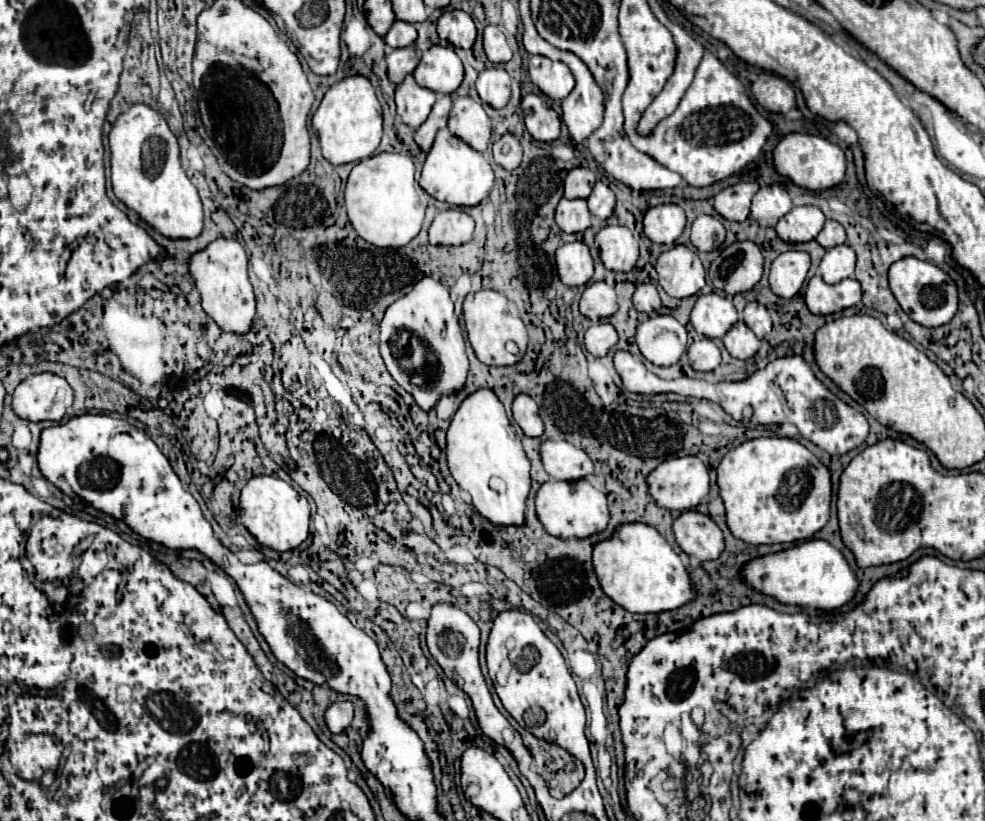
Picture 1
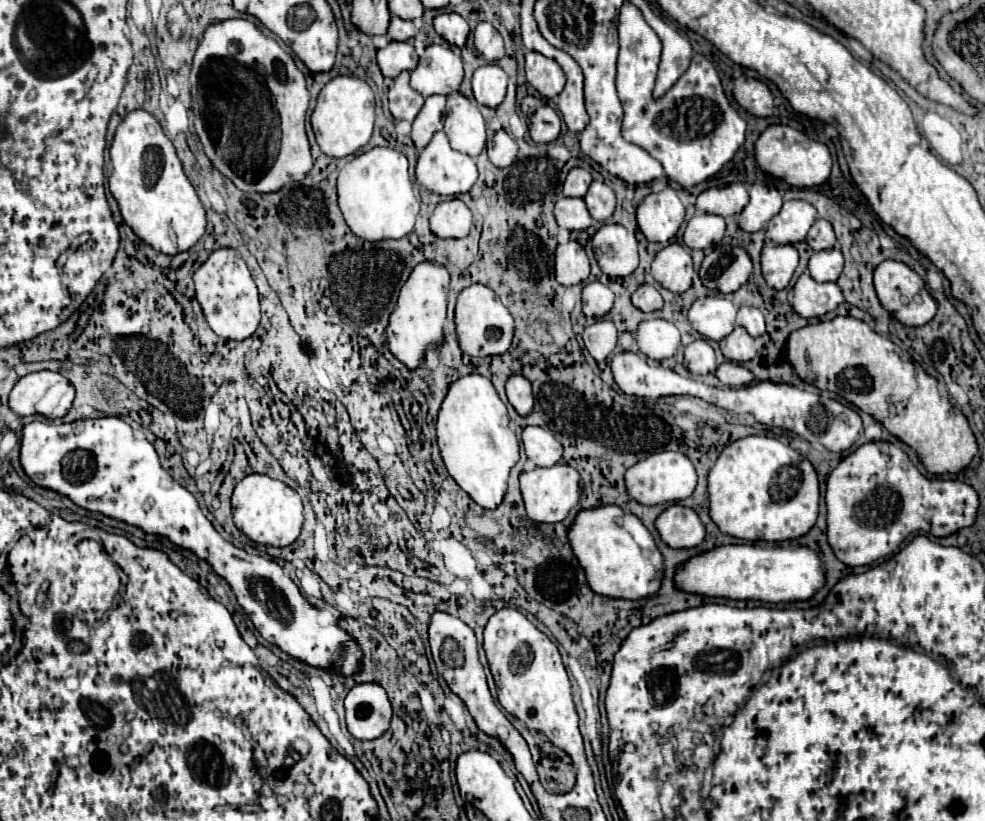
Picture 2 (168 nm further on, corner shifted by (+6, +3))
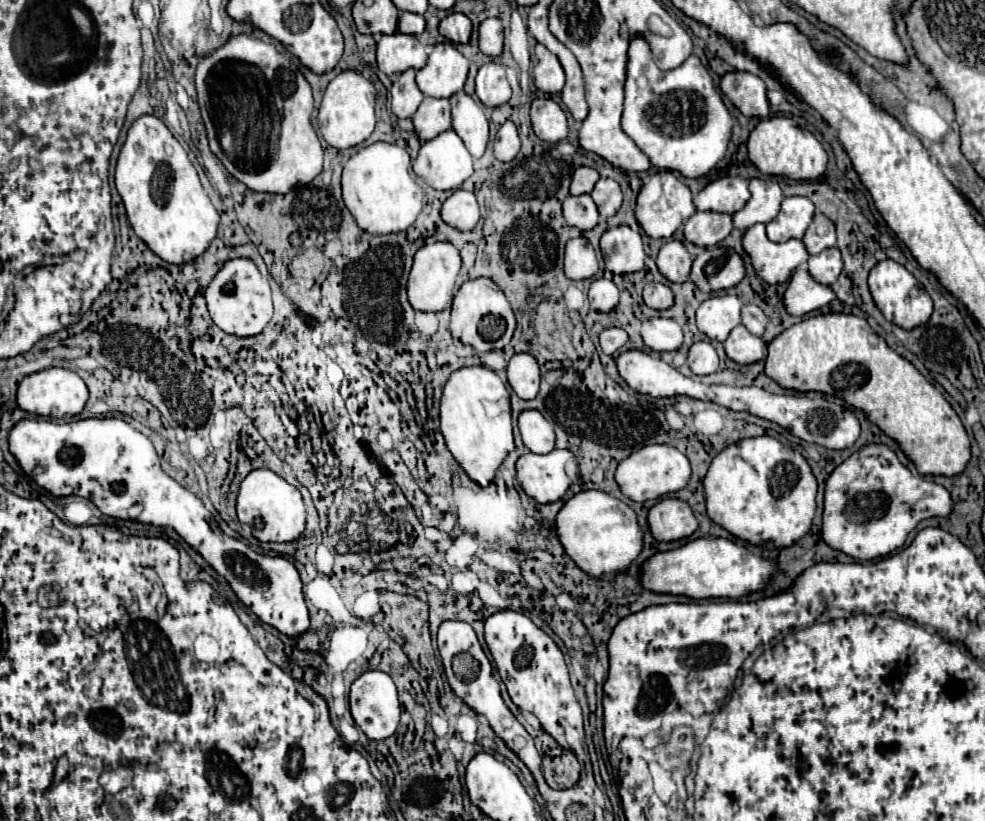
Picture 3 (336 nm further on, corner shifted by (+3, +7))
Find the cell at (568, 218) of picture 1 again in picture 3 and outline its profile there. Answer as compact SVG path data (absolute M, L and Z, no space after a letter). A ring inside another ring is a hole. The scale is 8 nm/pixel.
M570 195L566 197L562 209L566 223L578 227L580 231L590 231L598 223L598 209L590 195L578 195L578 197Z

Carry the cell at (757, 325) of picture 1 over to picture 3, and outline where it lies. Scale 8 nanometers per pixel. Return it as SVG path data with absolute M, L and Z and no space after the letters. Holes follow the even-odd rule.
M744 305L744 307L742 307L742 325L744 325L750 333L762 337L764 329L766 329L766 323L768 323L768 319L766 319L766 315L762 313L760 307L756 307L756 305Z

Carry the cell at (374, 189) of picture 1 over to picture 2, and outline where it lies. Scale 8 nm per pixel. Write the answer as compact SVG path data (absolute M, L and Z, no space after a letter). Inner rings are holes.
M375 147L349 161L337 177L339 209L347 227L365 241L401 239L413 231L419 199L413 193L413 185L407 173L407 157L395 149Z

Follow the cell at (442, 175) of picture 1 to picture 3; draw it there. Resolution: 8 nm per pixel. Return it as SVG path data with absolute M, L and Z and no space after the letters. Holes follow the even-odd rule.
M448 129L420 147L414 173L434 189L458 189L472 175L472 155L462 139Z

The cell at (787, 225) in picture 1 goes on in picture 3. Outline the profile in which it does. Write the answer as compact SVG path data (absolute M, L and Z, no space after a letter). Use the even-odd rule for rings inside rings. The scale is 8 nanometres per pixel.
M786 197L782 209L766 225L768 239L774 243L784 243L788 239L802 239L804 231L812 223L814 203L808 197Z

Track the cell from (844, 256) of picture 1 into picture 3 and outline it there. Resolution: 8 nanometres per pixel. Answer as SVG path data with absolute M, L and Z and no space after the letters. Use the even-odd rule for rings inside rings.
M838 247L824 249L818 255L810 255L808 267L814 281L820 281L822 285L832 285L842 271L842 255Z

